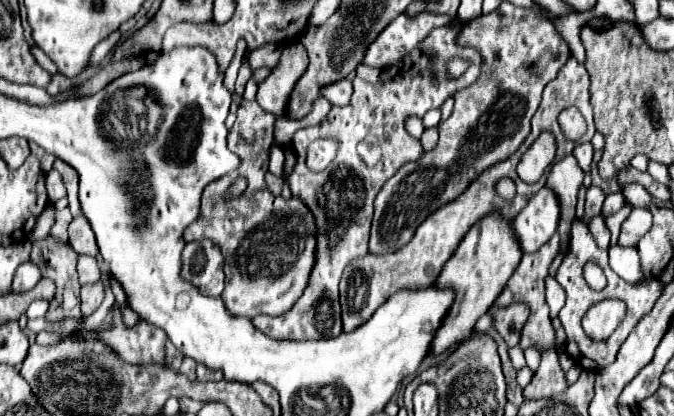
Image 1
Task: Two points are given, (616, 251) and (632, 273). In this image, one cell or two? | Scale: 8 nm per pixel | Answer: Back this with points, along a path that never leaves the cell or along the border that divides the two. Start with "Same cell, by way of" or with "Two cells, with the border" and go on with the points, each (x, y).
Same cell, by way of (620, 263)

